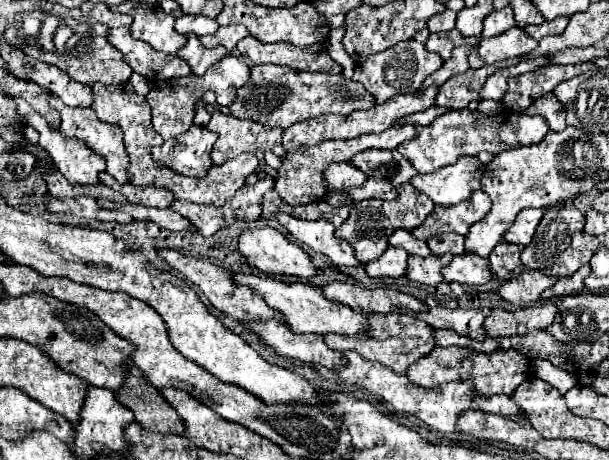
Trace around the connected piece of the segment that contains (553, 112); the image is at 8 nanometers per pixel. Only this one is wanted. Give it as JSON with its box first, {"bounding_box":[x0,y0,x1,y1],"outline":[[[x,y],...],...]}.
{"bounding_box":[526,93,566,131],"outline":[[[552,93],[536,99],[528,109],[526,115],[540,115],[548,121],[552,131],[562,131],[566,127],[566,113],[564,113],[564,105],[560,105],[560,101],[556,101],[556,97]]]}

